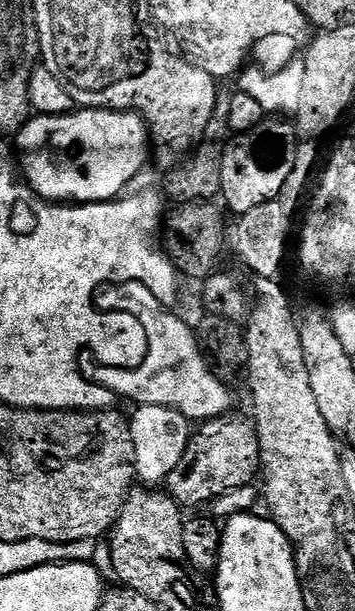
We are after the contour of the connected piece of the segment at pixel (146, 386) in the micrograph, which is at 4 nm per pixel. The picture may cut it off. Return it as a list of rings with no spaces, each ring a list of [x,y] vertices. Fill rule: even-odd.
[[[165,314],[161,318],[161,326],[154,324],[147,327],[147,352],[144,356],[145,372],[140,369],[132,369],[127,372],[123,368],[102,365],[97,372],[98,382],[107,387],[109,391],[133,400],[136,405],[165,405],[167,408],[177,408],[184,417],[191,422],[204,422],[214,418],[224,417],[233,402],[230,390],[226,384],[213,370],[206,356],[203,355],[199,345],[198,335],[188,328],[180,315]]]

